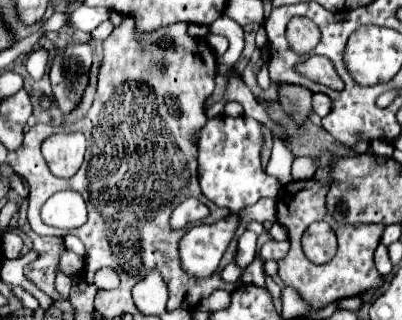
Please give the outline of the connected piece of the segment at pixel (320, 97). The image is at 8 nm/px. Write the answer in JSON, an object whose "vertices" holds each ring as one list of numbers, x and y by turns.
{"vertices":[[313,94,313,112,319,116,327,116,331,112,331,102,327,94]]}

